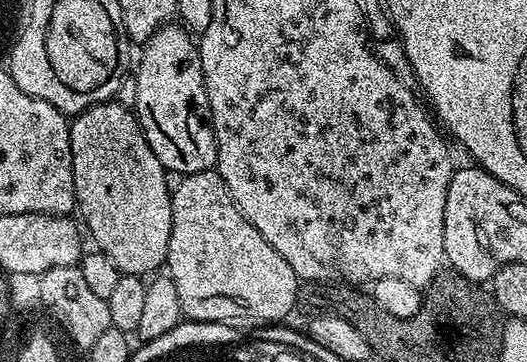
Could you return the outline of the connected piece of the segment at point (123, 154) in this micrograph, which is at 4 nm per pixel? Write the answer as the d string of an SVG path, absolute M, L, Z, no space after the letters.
M111 101L81 111L69 120L69 124L76 211L82 214L81 222L84 227L86 222L94 238L93 246L107 255L122 275L146 277L157 272L166 262L168 241L172 233L172 187L166 184L168 172L160 165L156 153L152 153L142 126L138 123L137 114L131 108Z

